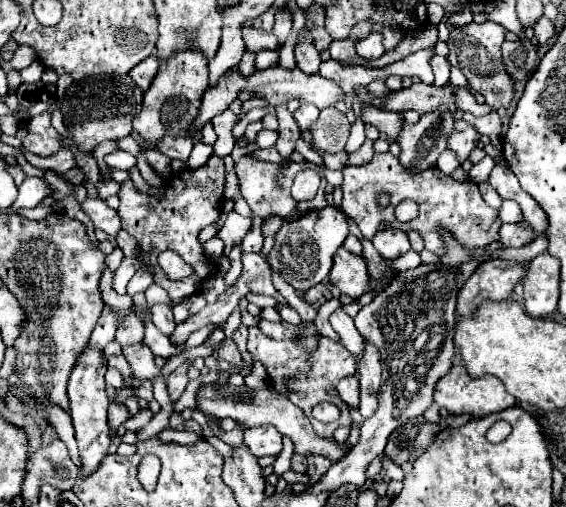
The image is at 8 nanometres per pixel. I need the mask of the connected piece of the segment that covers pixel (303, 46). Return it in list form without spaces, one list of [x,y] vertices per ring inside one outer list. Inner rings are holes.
[[[307,37],[303,43],[299,43],[295,47],[295,59],[297,59],[297,67],[303,73],[317,73],[319,71],[321,57],[319,57],[317,49],[313,47],[313,39],[311,37]]]

